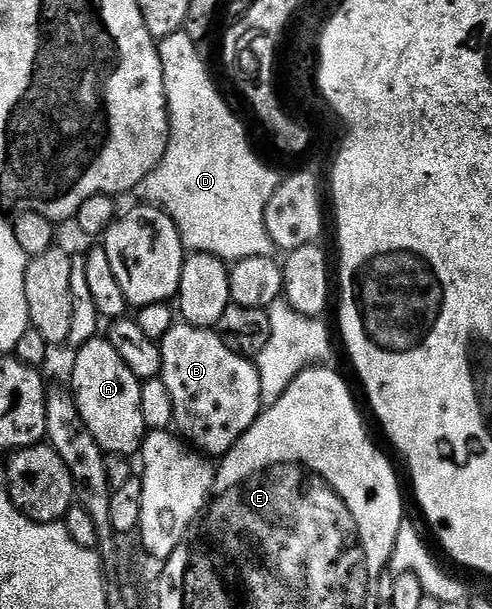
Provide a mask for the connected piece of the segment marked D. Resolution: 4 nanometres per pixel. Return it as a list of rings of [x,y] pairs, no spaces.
[[[185,30],[172,33],[158,43],[160,61],[164,69],[166,86],[166,110],[170,113],[170,140],[164,157],[136,189],[141,202],[162,208],[176,225],[182,238],[182,245],[190,253],[214,255],[225,260],[226,255],[245,257],[248,255],[270,255],[275,250],[274,242],[268,237],[266,210],[268,201],[276,193],[280,182],[268,164],[262,163],[254,152],[242,123],[230,112],[228,104],[222,100],[206,63],[202,60],[199,44],[188,37]]]

